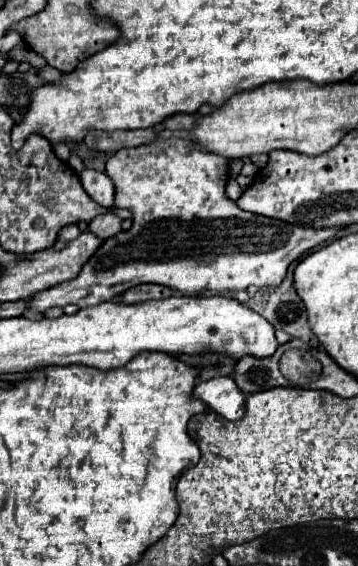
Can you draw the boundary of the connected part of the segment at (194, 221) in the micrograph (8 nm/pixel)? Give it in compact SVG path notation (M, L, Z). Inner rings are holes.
M160 131L156 141L148 145L128 147L114 153L106 161L106 175L116 185L114 205L132 213L132 227L106 239L98 247L96 255L88 259L76 279L52 289L44 289L44 293L36 293L34 297L30 297L26 309L44 313L50 307L66 307L70 303L88 307L100 301L108 301L140 283L158 283L180 293L200 293L204 289L222 293L248 289L252 285L278 287L286 277L286 269L292 261L330 239L338 229L306 229L242 211L224 193L224 187L228 183L228 163L228 159L204 153L202 149L196 149L192 141L180 135L170 135L168 131Z

